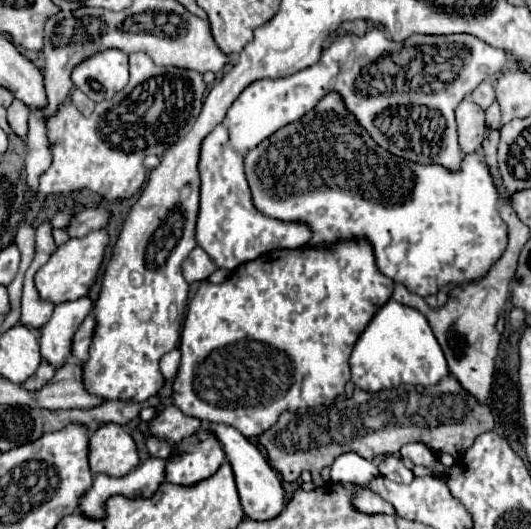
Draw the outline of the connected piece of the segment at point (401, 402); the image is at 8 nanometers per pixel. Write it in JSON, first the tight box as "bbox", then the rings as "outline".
{"bbox":[258,376,494,482],"outline":[[[448,376],[440,380],[440,384],[436,386],[398,386],[376,394],[356,388],[352,398],[336,400],[330,408],[306,408],[304,412],[298,410],[296,416],[294,412],[282,412],[278,422],[272,428],[268,428],[262,436],[258,436],[258,444],[266,448],[268,460],[270,464],[274,464],[272,468],[282,476],[282,480],[294,482],[300,478],[304,470],[316,476],[324,466],[330,466],[334,458],[344,452],[356,452],[362,458],[372,460],[378,454],[396,454],[408,442],[422,442],[438,456],[452,454],[454,458],[460,458],[474,444],[476,436],[490,430],[494,430],[492,410],[486,404],[480,404],[472,394],[468,394],[468,390],[464,390],[454,376]]]}

